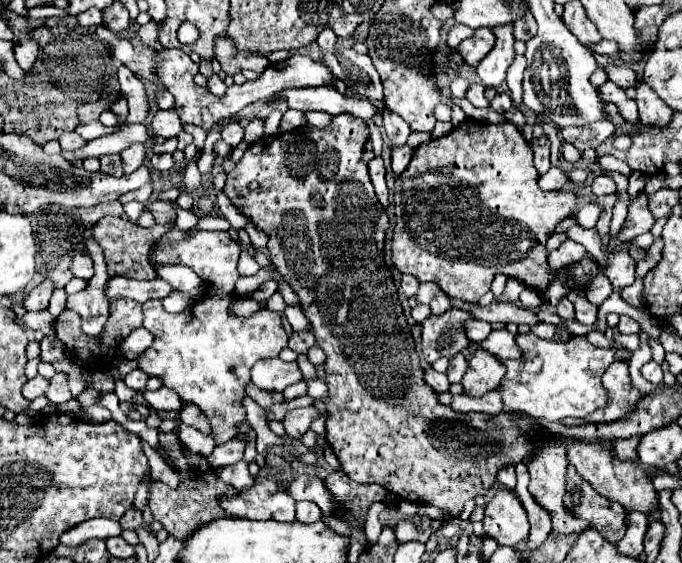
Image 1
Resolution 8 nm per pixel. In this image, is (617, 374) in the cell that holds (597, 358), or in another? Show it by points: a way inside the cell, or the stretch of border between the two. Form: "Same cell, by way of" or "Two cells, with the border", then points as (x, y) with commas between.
Two cells, with the border (580, 420), (585, 419), (595, 410), (604, 408), (607, 405), (608, 394), (603, 386), (602, 377), (605, 370), (608, 370), (609, 366), (616, 359)

